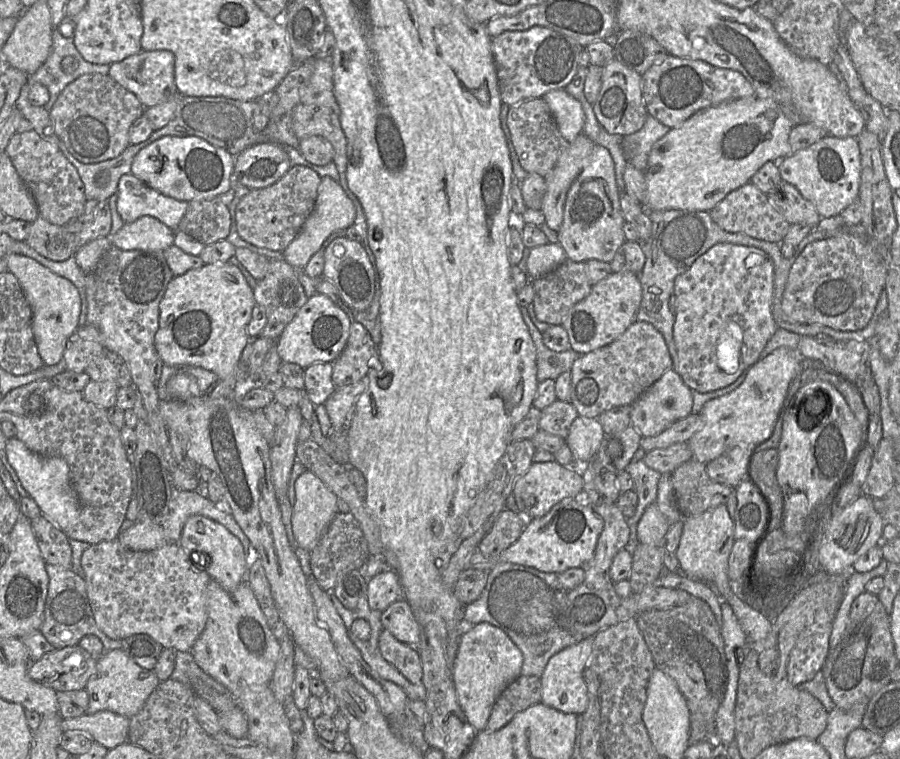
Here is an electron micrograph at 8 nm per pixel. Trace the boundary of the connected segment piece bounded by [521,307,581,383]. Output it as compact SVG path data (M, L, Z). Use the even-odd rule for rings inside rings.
M521 307L521 314L535 345L538 382L541 383L547 379L556 380L561 374L570 372L574 362L581 355L572 349L564 352L550 350L544 344L542 332L531 320L528 310Z

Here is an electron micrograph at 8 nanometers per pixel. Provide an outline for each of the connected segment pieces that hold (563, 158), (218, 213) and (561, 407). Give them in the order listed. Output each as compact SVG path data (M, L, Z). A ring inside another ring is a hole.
M584 133L579 134L561 152L554 168L545 177L547 189L541 210L545 215L545 223L555 232L559 232L564 219L567 193L587 164L594 145Z
M220 197L208 200L193 200L188 202L188 208L176 231L182 231L195 240L206 245L225 240L231 228L231 218L228 206L221 202Z
M556 400L541 411L539 427L540 430L551 435L566 439L572 423L578 416L578 412L571 402Z

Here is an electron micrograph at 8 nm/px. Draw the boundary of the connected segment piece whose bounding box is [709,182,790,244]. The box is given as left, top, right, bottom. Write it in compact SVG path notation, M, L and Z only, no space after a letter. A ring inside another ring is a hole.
M747 184L731 191L710 212L712 220L730 233L743 233L752 238L781 244L790 224L755 185Z

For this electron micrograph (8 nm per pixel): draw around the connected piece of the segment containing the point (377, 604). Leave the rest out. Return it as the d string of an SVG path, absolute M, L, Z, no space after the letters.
M385 569L368 581L368 603L371 609L384 612L390 605L403 598L399 575Z

